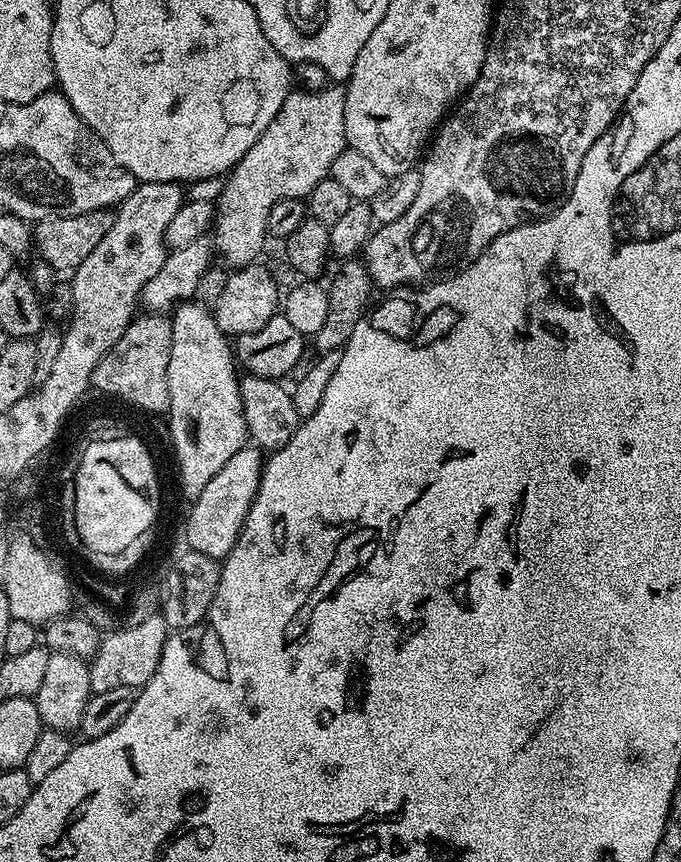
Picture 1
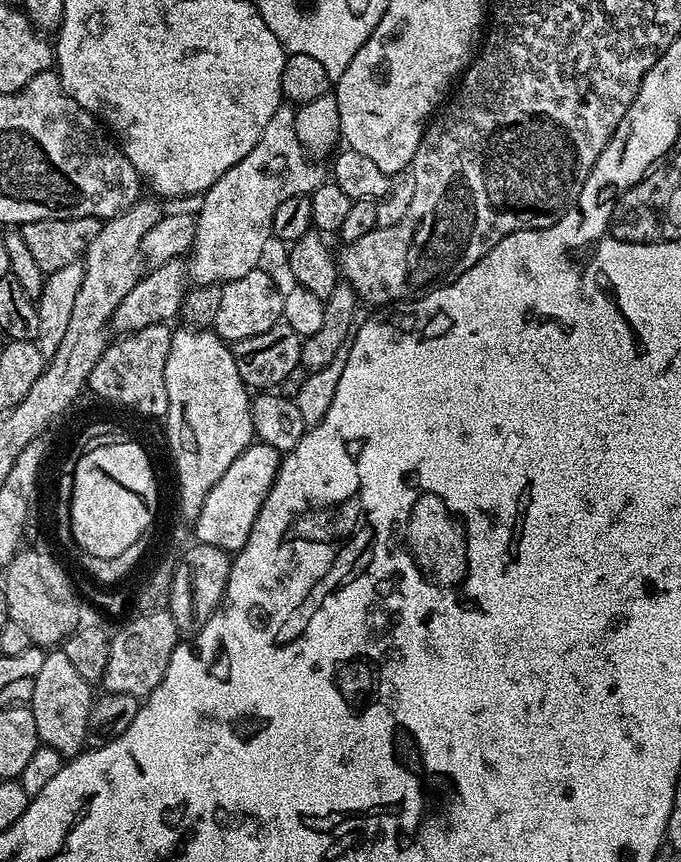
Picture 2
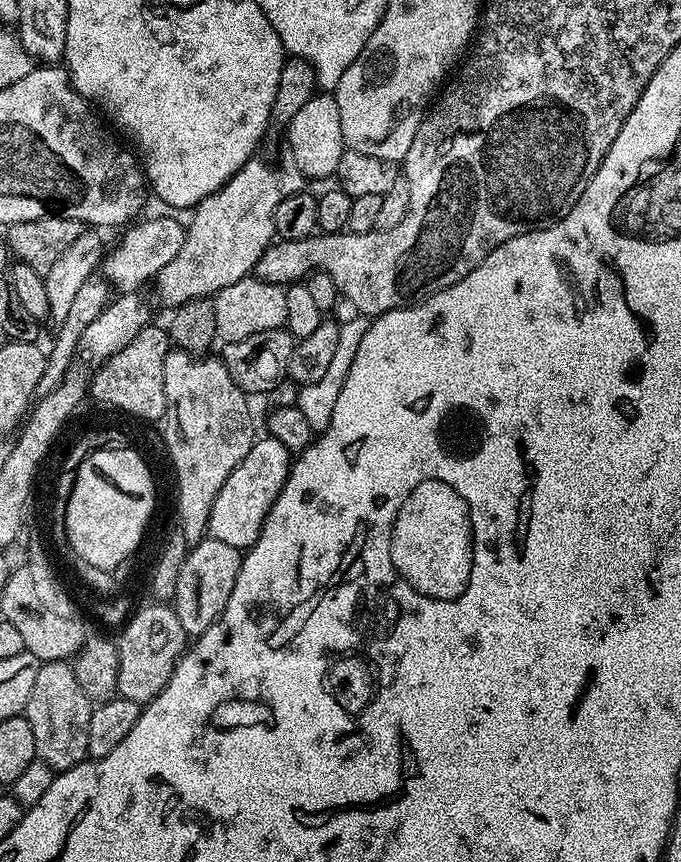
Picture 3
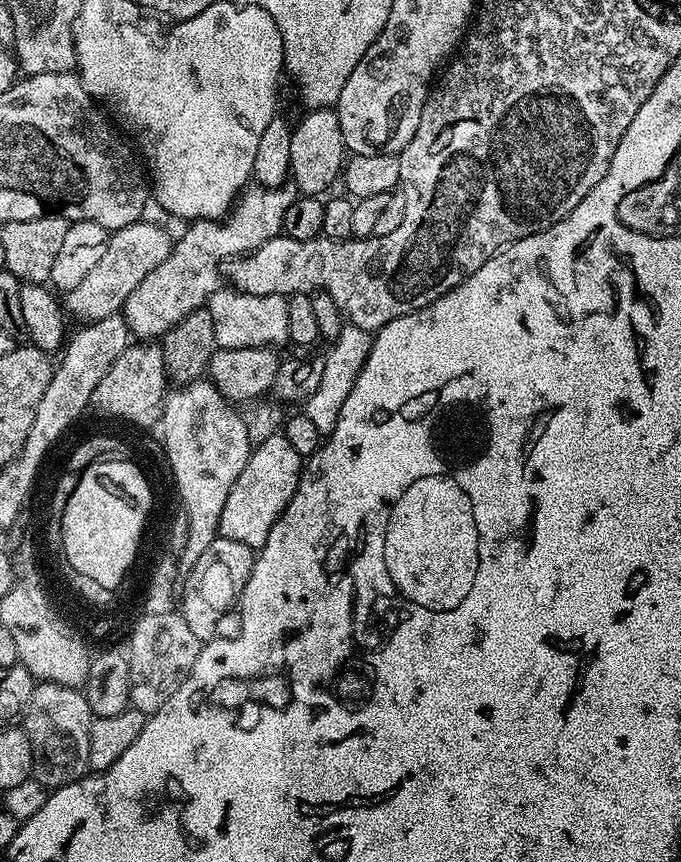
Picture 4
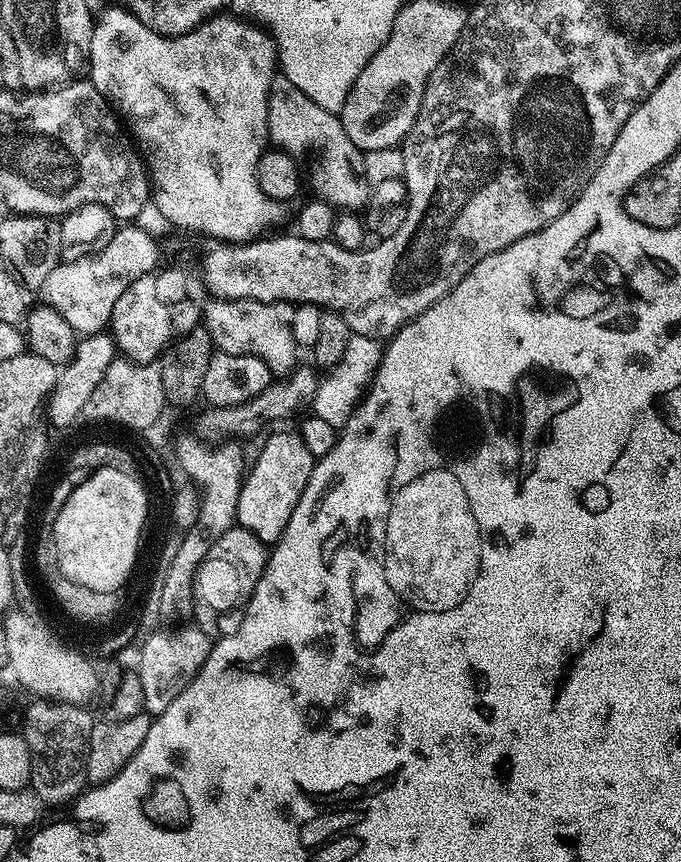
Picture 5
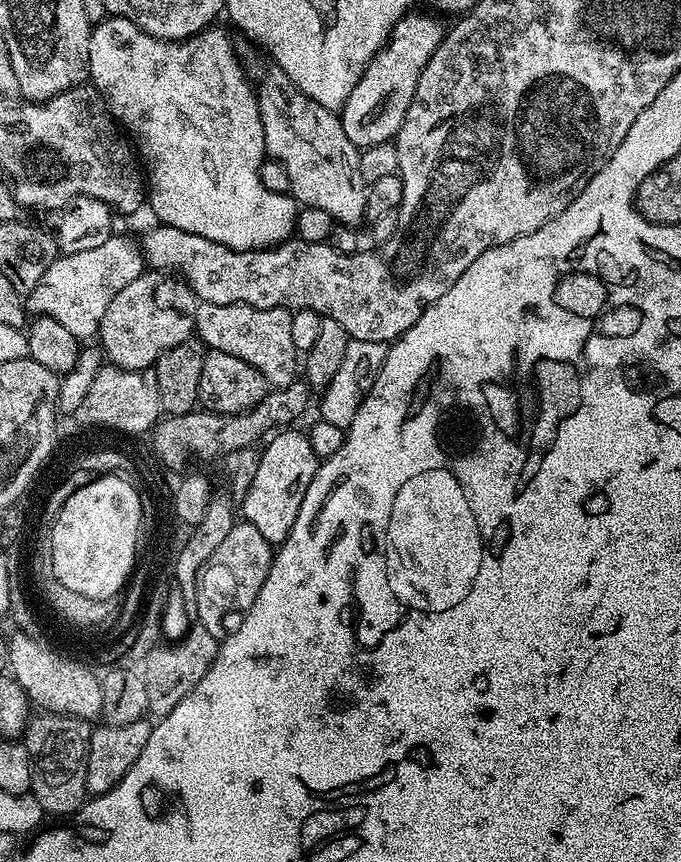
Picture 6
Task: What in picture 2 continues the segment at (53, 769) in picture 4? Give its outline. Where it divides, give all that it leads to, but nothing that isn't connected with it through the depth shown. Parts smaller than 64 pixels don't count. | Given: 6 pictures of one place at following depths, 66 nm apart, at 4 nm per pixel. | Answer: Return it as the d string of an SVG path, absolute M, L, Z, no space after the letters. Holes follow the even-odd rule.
M62 650L45 653L28 706L34 714L41 743L45 747L55 748L65 758L79 755L89 739L89 712L94 699L90 688L91 683L82 678Z

